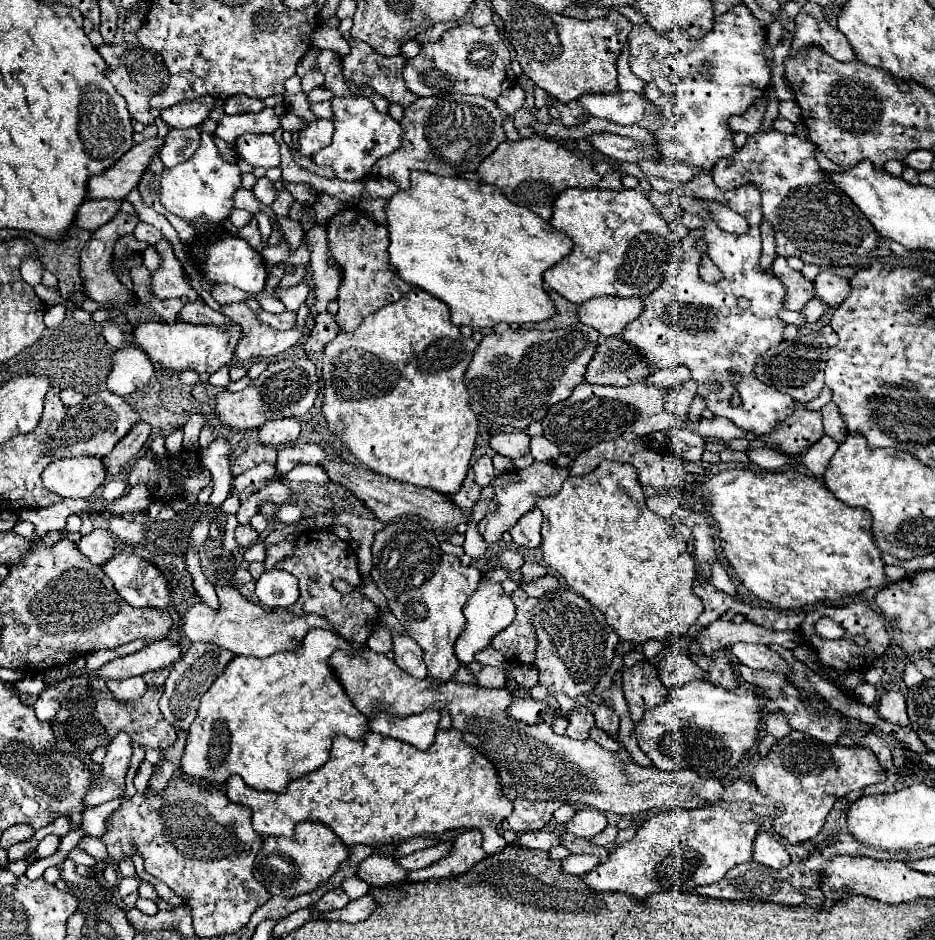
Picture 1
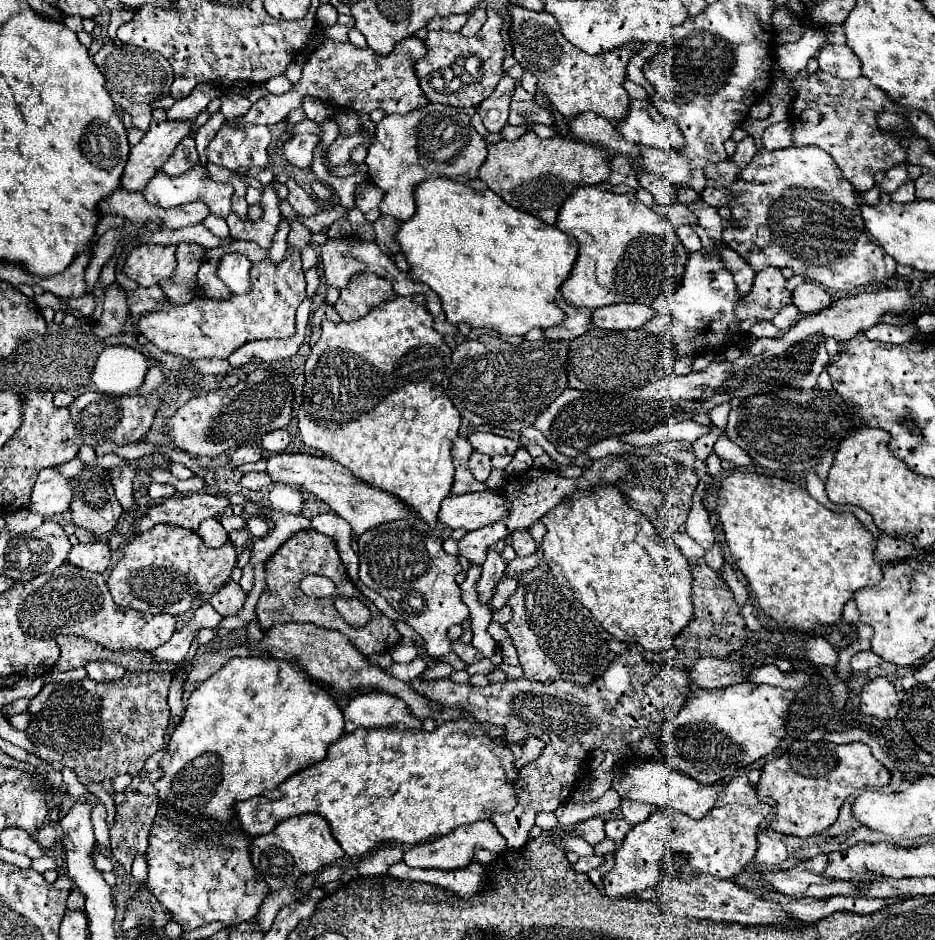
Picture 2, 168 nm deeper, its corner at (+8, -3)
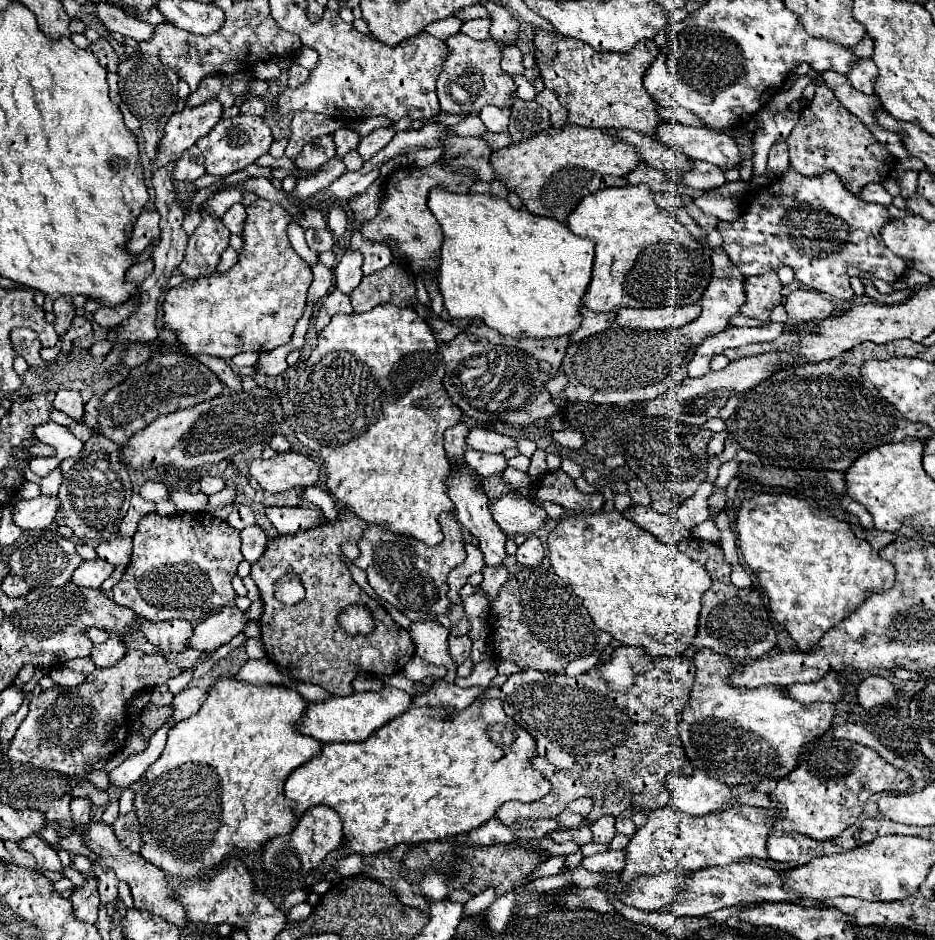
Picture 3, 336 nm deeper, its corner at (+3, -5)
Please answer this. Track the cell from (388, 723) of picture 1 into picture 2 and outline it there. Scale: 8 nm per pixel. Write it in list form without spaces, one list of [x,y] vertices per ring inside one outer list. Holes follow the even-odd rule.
[[[360,693],[352,697],[344,709],[344,733],[352,733],[358,727],[374,729],[374,727],[394,727],[404,723],[408,729],[422,729],[418,717],[412,717],[412,711],[396,696],[388,693]]]

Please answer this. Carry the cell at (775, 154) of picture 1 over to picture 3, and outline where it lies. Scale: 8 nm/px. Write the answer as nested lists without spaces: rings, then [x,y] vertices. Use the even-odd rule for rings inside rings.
[[[787,167],[779,179],[747,193],[739,219],[733,223],[721,221],[717,231],[723,237],[721,247],[745,277],[789,265],[805,287],[849,301],[849,267],[857,267],[887,283],[901,279],[907,265],[885,247],[879,233],[891,219],[885,206],[867,203],[849,193],[833,171],[805,177]]]

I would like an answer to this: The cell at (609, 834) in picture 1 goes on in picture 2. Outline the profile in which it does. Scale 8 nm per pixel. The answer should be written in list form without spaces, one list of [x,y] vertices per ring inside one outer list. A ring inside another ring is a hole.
[[[608,819],[606,821],[606,837],[614,839],[616,843],[620,843],[630,829],[632,829],[632,825],[626,819]]]

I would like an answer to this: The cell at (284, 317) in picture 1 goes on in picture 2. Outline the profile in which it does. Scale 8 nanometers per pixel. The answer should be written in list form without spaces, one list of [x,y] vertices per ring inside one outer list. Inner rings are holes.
[[[288,247],[286,257],[280,263],[272,263],[268,257],[254,263],[250,269],[250,279],[250,293],[230,295],[228,299],[194,295],[192,301],[176,305],[164,297],[160,309],[140,317],[138,331],[158,349],[172,355],[182,355],[186,359],[226,359],[248,341],[292,337],[292,333],[296,333],[296,307],[306,297],[306,281],[298,249]]]

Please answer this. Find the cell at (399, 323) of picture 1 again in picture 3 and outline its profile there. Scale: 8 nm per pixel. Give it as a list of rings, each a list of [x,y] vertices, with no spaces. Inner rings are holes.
[[[377,305],[367,313],[351,313],[351,315],[337,313],[329,321],[329,325],[321,331],[319,343],[307,357],[305,365],[299,365],[291,373],[293,375],[291,375],[291,399],[287,403],[289,405],[287,421],[289,421],[289,427],[293,429],[293,435],[297,437],[297,441],[301,441],[305,447],[315,451],[321,457],[321,461],[325,463],[325,475],[327,475],[325,485],[327,485],[329,493],[335,499],[339,499],[343,505],[351,507],[355,511],[355,515],[367,523],[385,525],[393,533],[411,535],[411,537],[423,541],[425,545],[441,543],[443,533],[441,533],[437,519],[447,509],[453,509],[453,501],[447,495],[447,477],[451,471],[449,471],[447,455],[443,449],[443,433],[461,421],[461,409],[453,407],[453,401],[449,399],[449,395],[443,387],[445,361],[443,361],[443,355],[439,353],[435,335],[431,331],[431,327],[427,325],[427,321],[421,319],[413,309],[399,309],[395,305]]]

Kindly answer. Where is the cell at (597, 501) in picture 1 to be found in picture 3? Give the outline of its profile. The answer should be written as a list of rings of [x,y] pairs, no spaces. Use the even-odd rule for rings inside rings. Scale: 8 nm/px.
[[[601,511],[559,519],[547,539],[547,553],[555,573],[583,599],[593,623],[623,645],[641,645],[653,657],[675,657],[691,645],[701,611],[701,595],[711,587],[709,573],[677,547],[661,543],[621,511]]]

